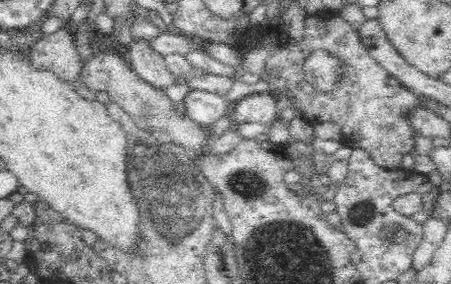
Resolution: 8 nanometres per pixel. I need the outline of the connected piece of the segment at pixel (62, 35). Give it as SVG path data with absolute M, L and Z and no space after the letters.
M64 26L51 35L40 37L28 48L27 56L37 67L52 68L60 77L72 82L85 67L74 41L72 30Z

